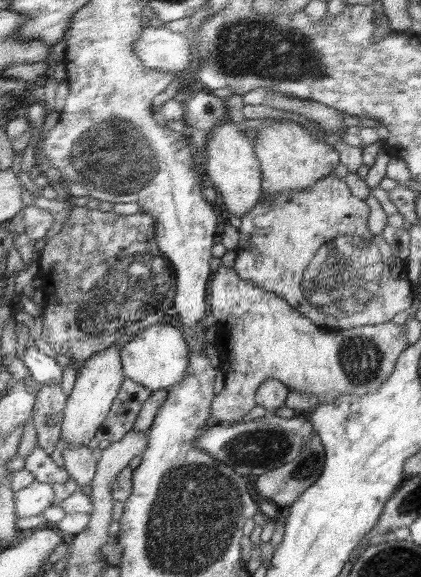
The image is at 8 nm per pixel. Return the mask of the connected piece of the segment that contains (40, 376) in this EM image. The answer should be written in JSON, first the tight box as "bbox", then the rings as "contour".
{"bbox":[24,346,63,385],"contour":[[[33,346],[25,347],[24,365],[30,372],[33,381],[40,385],[52,385],[53,383],[62,382],[63,368],[56,360],[44,354],[38,348]]]}

